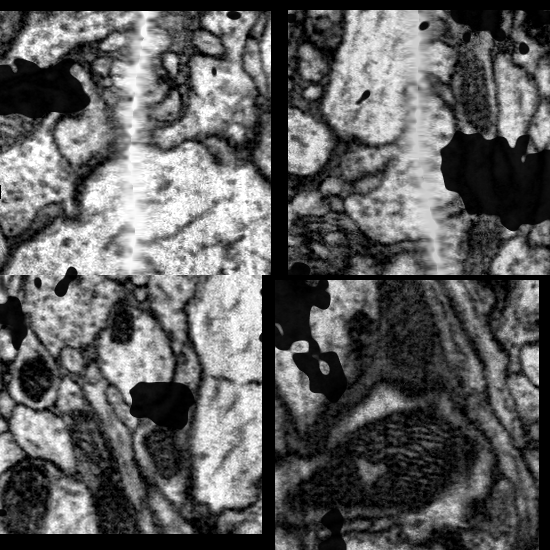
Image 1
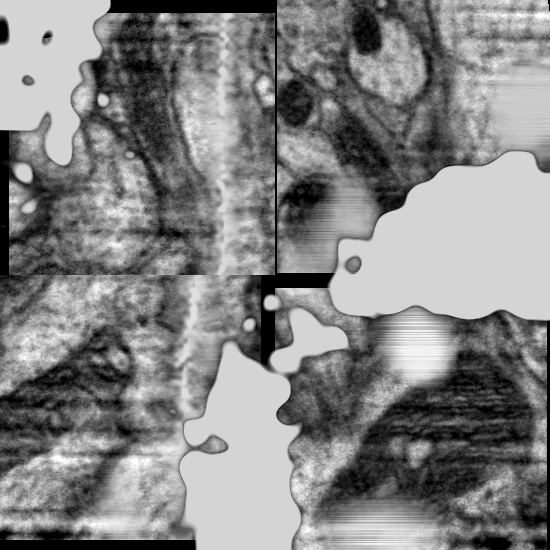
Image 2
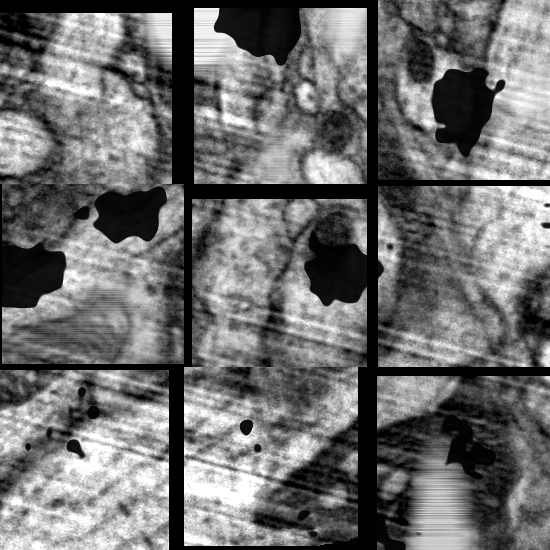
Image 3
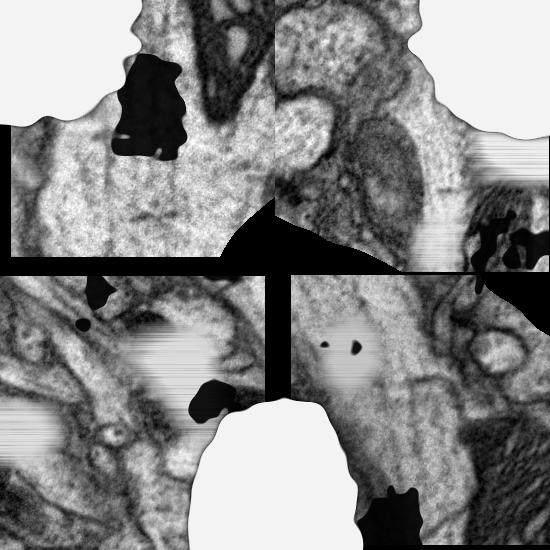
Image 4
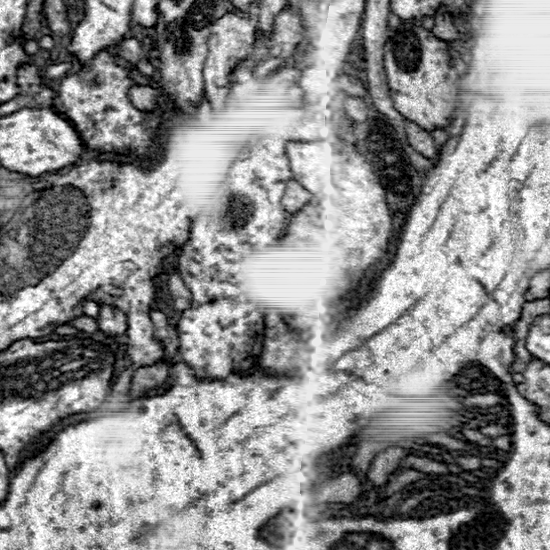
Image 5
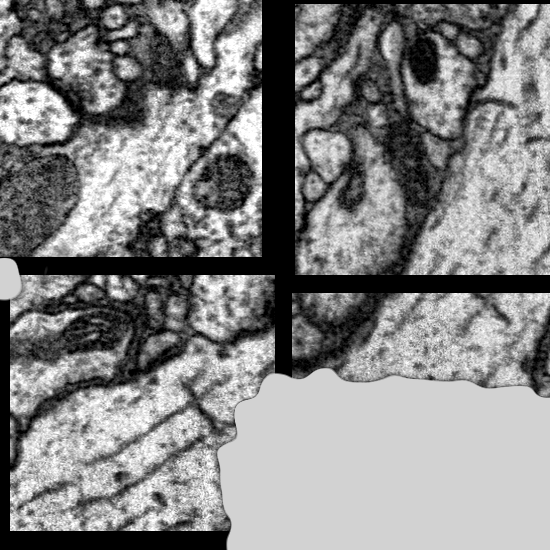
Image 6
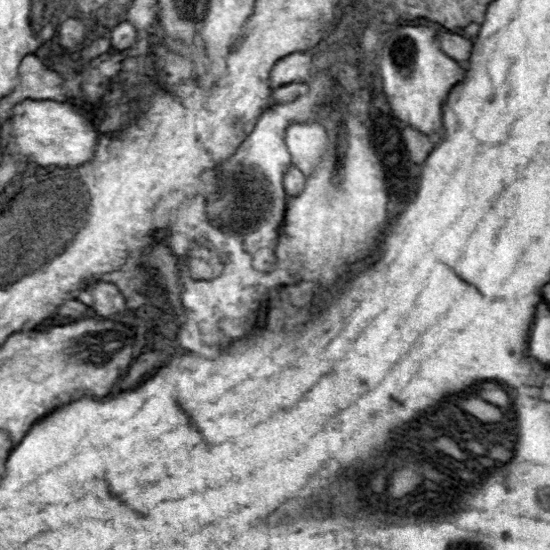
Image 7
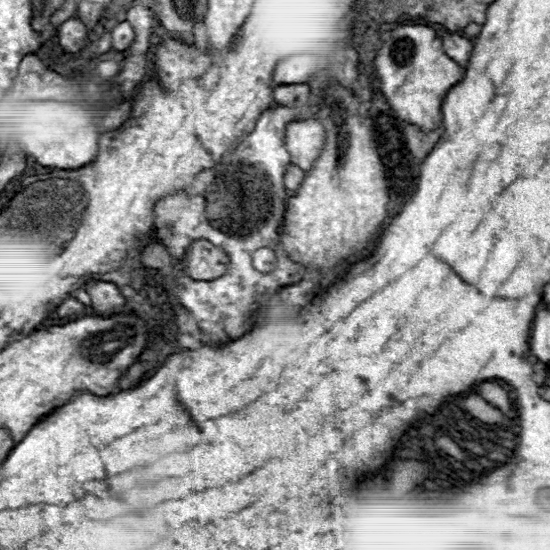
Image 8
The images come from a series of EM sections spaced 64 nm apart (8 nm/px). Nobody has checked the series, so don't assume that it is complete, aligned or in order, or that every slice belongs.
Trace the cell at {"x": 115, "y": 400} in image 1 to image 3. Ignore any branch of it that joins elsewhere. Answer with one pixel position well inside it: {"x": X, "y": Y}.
{"x": 438, "y": 155}

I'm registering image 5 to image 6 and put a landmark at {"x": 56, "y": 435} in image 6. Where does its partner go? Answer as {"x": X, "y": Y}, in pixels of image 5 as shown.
{"x": 45, "y": 463}

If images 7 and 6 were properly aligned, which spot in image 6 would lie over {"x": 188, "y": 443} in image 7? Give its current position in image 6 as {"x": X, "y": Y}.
{"x": 198, "y": 424}

